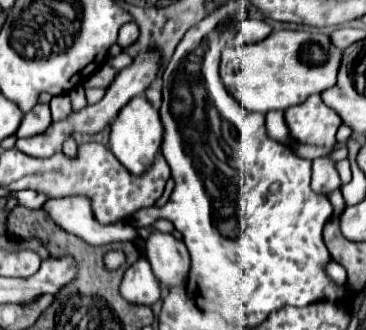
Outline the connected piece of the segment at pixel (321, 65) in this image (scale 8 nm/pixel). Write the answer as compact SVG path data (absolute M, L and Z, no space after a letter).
M272 32L258 44L246 44L240 48L224 48L220 62L220 78L226 90L248 110L268 114L270 110L288 110L302 104L312 94L322 94L330 86L336 86L338 70L342 62L342 50L332 44L330 36L322 32Z

